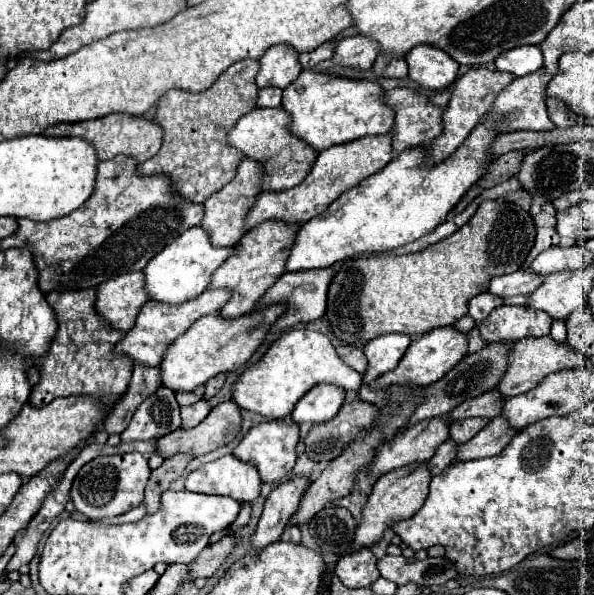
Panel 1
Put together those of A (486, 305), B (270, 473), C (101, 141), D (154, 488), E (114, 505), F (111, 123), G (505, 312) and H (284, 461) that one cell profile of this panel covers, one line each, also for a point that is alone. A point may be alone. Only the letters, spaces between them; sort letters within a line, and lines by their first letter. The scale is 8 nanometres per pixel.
A
B H
C F
D
E
G

